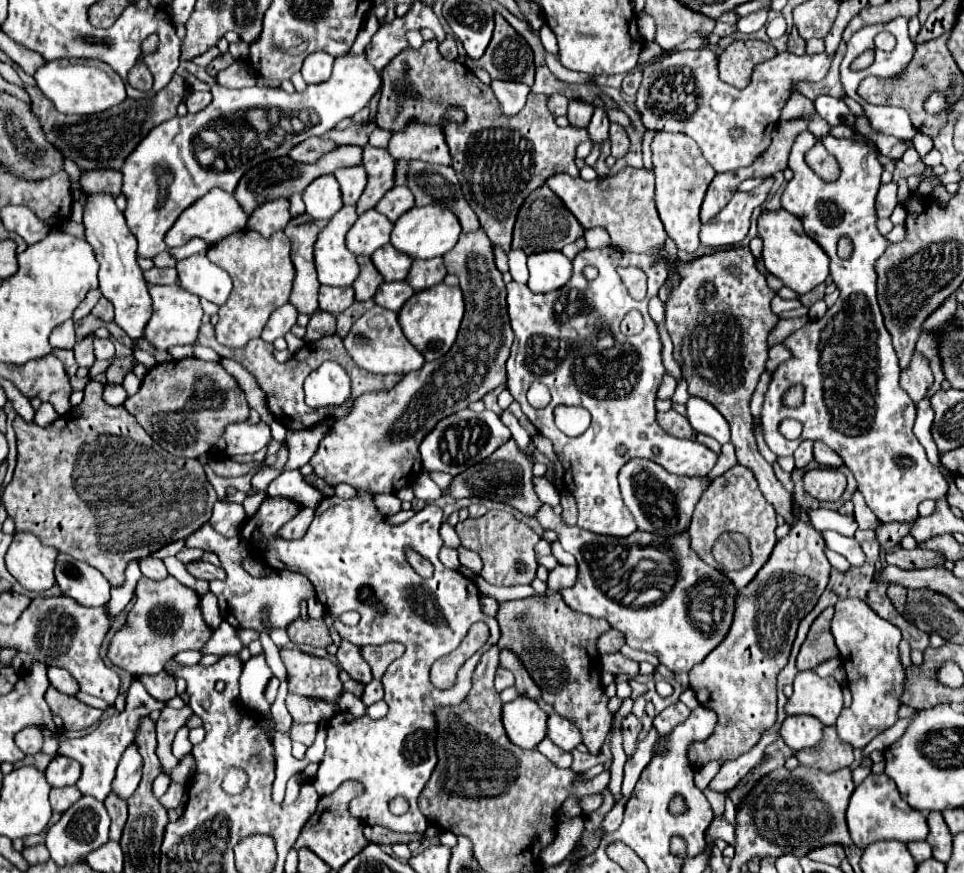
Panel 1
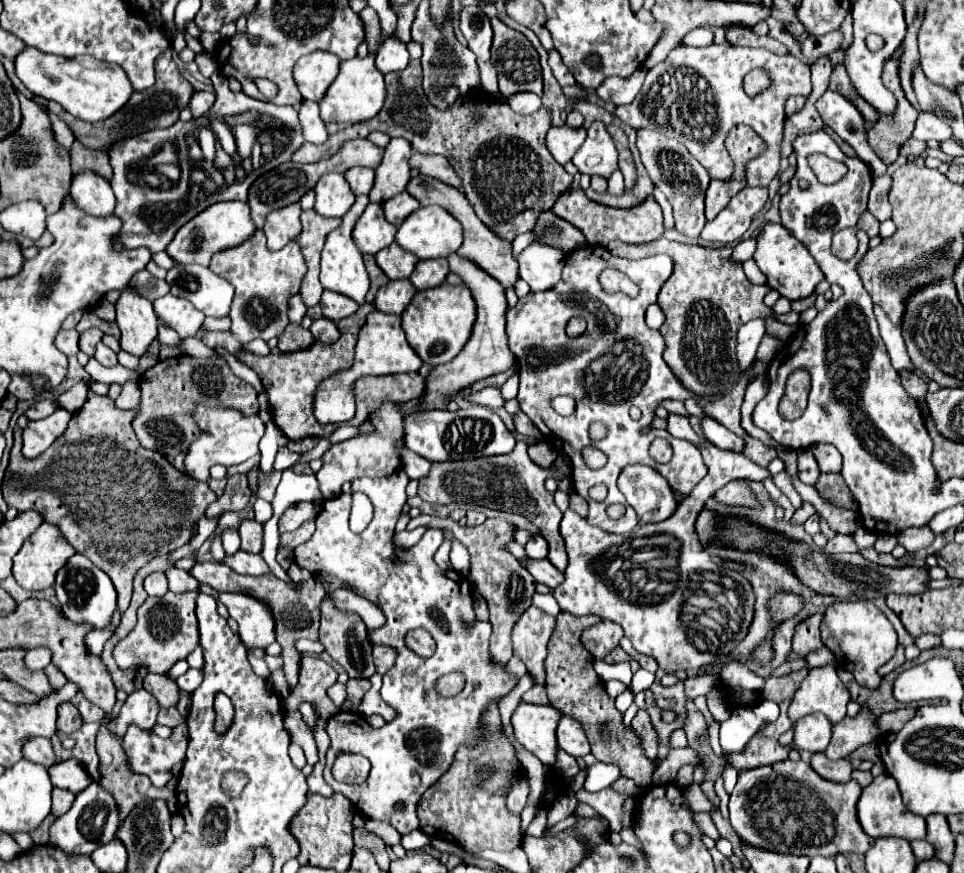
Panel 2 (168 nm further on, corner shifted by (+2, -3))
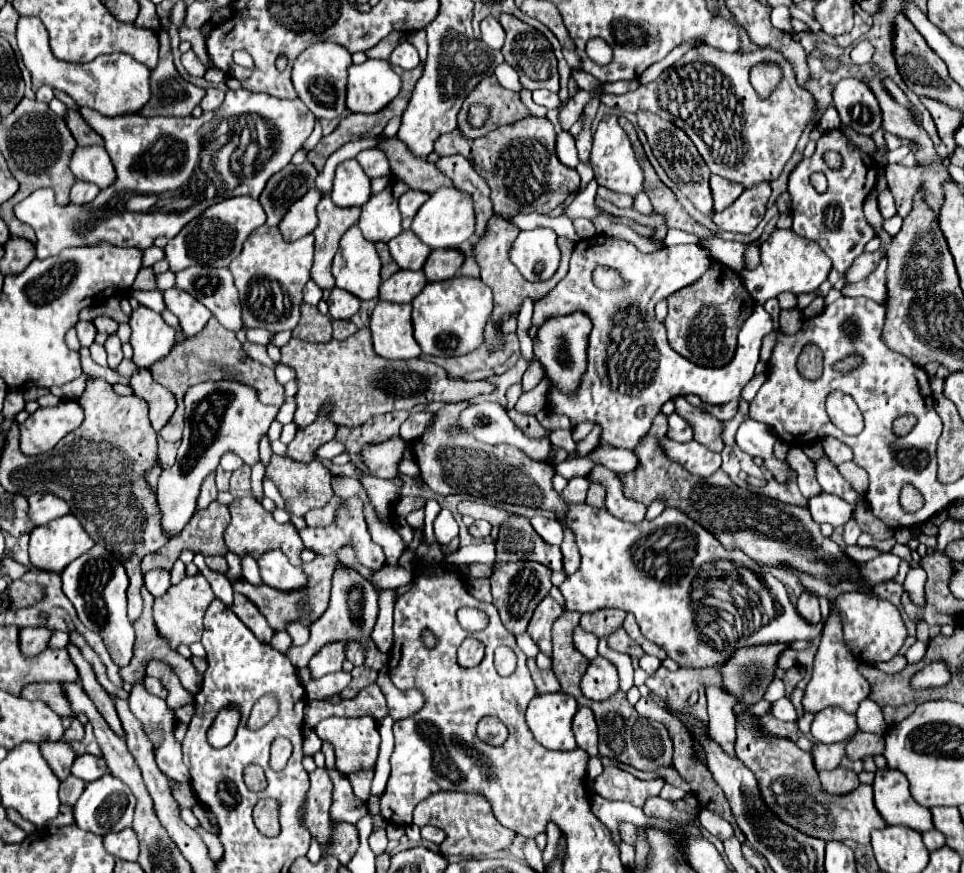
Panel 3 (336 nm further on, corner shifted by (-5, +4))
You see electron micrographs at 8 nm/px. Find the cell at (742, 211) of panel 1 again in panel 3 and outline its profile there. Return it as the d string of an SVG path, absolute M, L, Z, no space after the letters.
M758 182L752 188L746 188L738 200L734 200L726 210L712 216L714 224L720 230L750 234L756 224L764 218L766 202L770 198L770 182Z

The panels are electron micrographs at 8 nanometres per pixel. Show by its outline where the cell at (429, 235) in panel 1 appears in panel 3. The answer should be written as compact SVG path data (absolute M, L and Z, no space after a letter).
M458 188L436 190L428 198L428 202L424 202L424 206L416 212L416 218L412 222L412 232L431 249L458 248L462 242L466 242L474 234L472 200Z

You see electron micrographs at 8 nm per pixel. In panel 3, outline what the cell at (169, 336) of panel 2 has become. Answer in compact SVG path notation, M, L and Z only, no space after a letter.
M134 290L134 292L132 292L132 296L134 296L140 304L144 304L144 306L148 306L148 308L156 310L156 312L164 312L164 310L166 310L164 300L162 300L162 292L160 292L160 290L150 290L150 292Z

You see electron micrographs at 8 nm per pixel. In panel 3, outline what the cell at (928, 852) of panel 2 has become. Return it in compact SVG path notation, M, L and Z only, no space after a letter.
M928 830L928 832L924 832L922 834L922 838L924 838L924 844L926 844L926 848L932 852L932 850L938 850L938 848L942 848L946 842L944 842L944 834L940 832L940 830Z

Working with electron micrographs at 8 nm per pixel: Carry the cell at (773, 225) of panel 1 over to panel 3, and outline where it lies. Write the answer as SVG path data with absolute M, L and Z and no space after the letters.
M774 228L770 238L760 246L762 252L762 264L754 270L744 270L744 286L748 286L748 292L752 298L756 298L758 304L764 304L768 298L778 296L780 292L814 292L818 286L828 278L828 272L832 270L830 258L820 250L820 246L808 238L802 238L794 234L792 230L780 230Z

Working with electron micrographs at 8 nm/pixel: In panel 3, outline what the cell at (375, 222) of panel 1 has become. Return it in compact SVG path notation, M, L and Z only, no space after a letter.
M396 180L388 185L384 192L372 196L362 206L362 216L358 220L358 226L368 240L384 238L384 240L372 240L372 242L390 242L394 236L402 232L398 200L408 190L409 187L406 184Z

